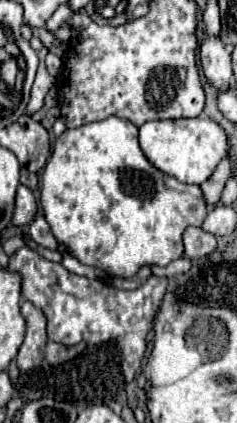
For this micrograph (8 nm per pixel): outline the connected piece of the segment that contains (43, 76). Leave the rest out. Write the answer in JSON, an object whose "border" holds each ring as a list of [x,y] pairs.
{"border":[[[47,49],[39,51],[39,69],[37,69],[37,77],[35,77],[33,89],[31,89],[31,101],[27,105],[27,113],[39,111],[43,107],[43,99],[45,99],[47,91],[55,85],[55,79],[45,69],[45,57],[47,57],[47,53],[49,53]]]}

